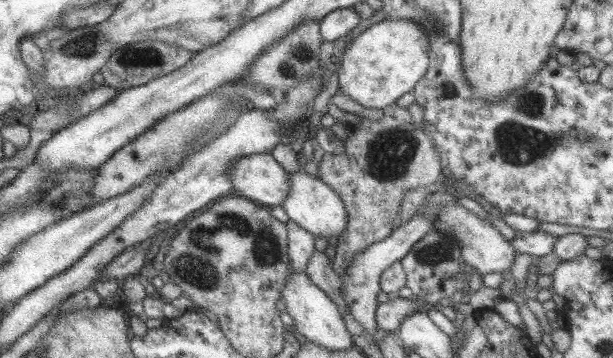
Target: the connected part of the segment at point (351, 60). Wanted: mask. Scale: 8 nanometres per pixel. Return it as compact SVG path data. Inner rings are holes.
M386 19L358 34L340 58L337 93L348 96L364 108L384 108L400 96L412 92L426 73L426 36L410 20Z

